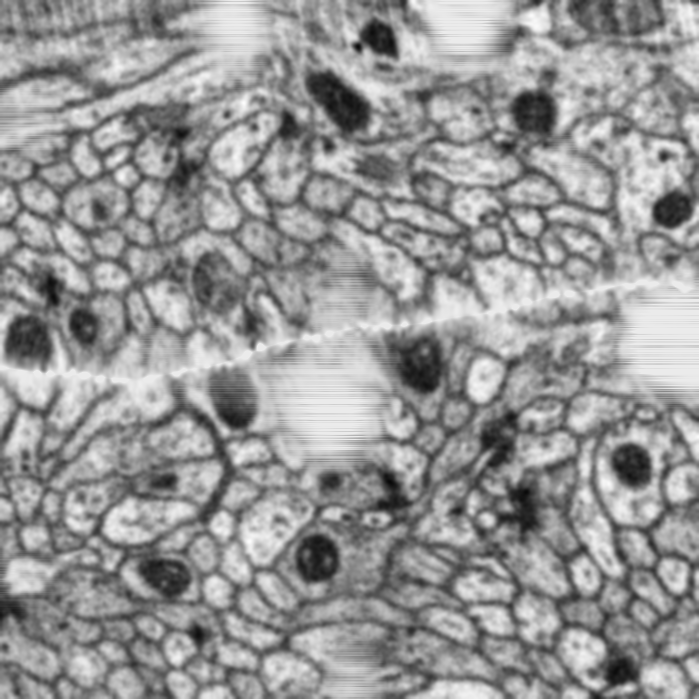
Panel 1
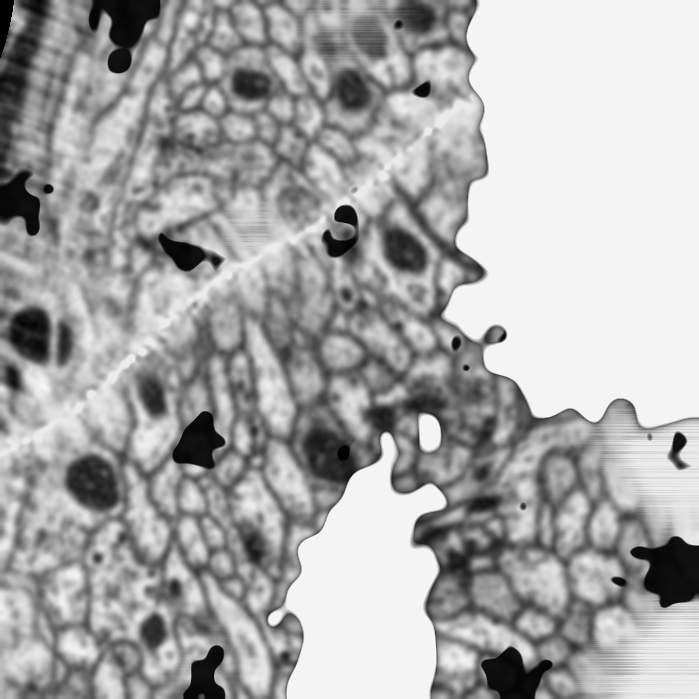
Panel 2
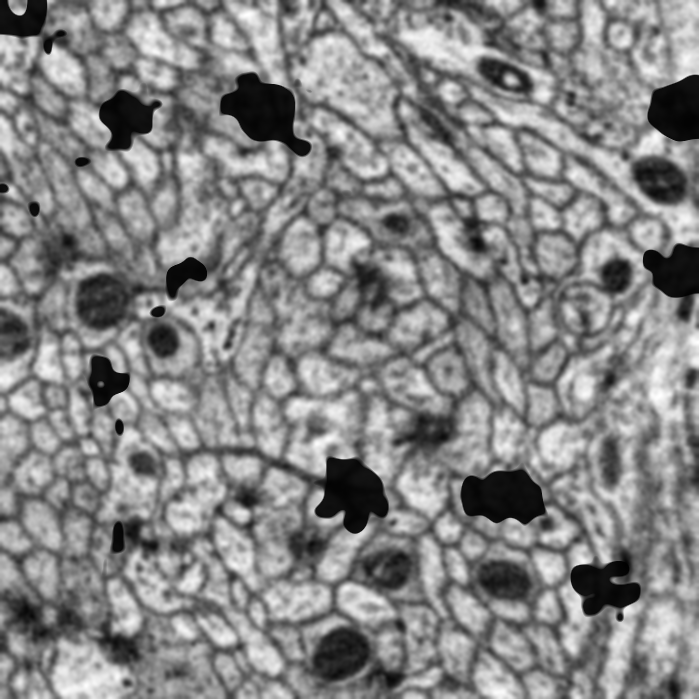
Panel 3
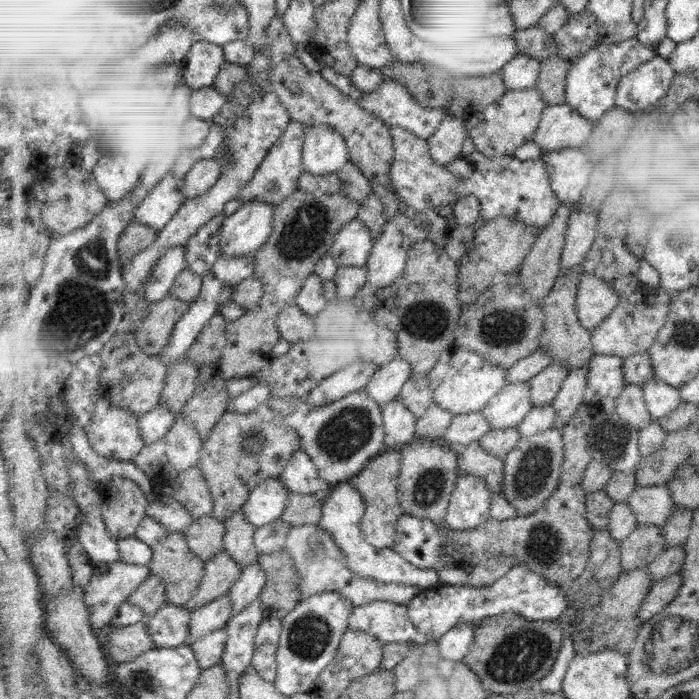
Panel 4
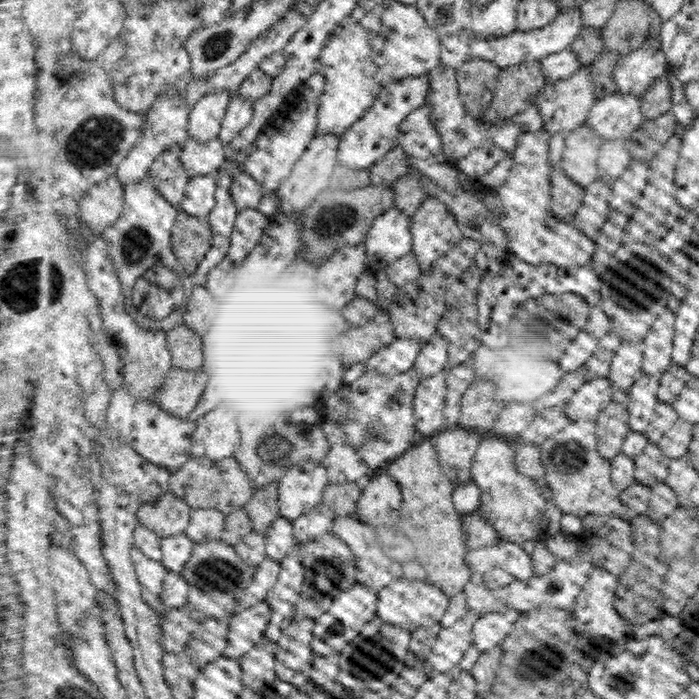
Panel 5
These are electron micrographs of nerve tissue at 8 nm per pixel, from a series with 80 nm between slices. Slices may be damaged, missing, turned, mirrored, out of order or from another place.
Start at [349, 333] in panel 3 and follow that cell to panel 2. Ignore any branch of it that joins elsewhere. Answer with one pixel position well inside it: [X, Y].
[374, 331]

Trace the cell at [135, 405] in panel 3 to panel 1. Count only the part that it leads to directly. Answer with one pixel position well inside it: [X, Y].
[217, 591]

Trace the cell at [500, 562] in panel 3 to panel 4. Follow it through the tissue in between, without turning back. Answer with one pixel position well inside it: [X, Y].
[181, 572]

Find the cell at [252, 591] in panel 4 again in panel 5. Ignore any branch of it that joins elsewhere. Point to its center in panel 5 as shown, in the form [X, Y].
[279, 540]

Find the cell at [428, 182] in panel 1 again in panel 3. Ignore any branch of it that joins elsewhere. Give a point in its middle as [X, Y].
[556, 253]

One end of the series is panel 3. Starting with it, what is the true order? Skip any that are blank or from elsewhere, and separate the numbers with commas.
3, 5, 2, 1, 4

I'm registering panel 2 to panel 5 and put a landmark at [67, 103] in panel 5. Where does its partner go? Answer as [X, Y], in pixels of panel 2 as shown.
[57, 517]

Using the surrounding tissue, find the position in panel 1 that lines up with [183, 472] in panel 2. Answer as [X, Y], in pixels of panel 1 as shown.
[498, 201]

